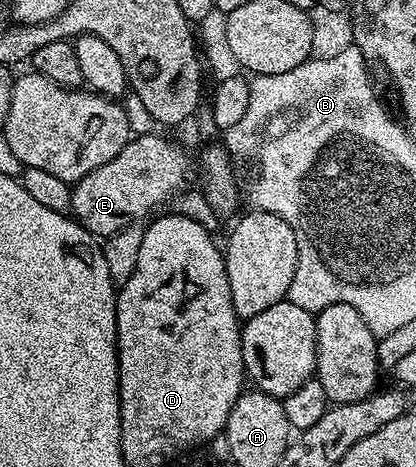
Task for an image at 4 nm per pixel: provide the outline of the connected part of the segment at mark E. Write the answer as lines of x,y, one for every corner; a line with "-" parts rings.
157,133
134,136
103,167
95,167
83,179
72,186
73,194
69,204
72,216
87,232
98,239
114,237
121,229
148,218
152,209
157,209
169,196
186,192
189,176
195,173
195,165
173,141

